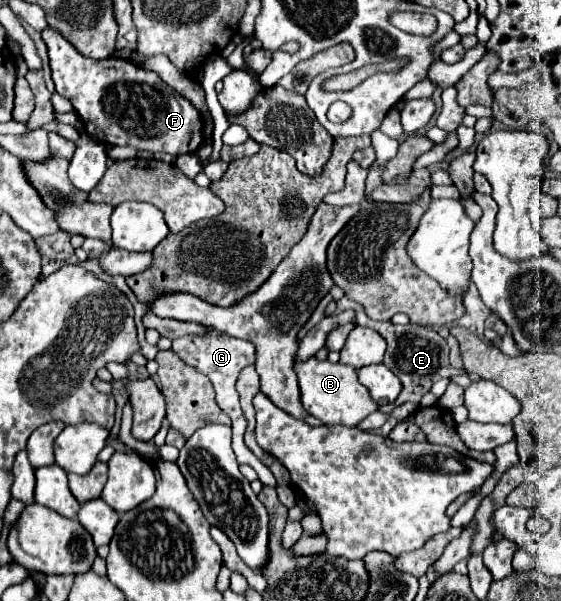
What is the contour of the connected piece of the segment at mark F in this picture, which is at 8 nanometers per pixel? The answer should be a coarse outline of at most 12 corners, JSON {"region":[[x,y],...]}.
{"region":[[41,33],[55,89],[101,143],[193,153],[201,113],[133,61]]}

